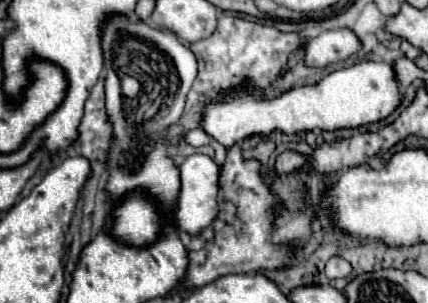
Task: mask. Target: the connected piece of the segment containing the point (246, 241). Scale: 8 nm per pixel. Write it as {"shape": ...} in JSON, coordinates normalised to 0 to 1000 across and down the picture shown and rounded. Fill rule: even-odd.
{"shape":[[[558,482],[535,488],[530,535],[521,548],[516,574],[516,620],[526,660],[540,660],[554,680],[554,719],[563,726],[568,752],[563,772],[549,772],[540,746],[526,746],[498,799],[484,799],[484,812],[465,832],[442,838],[442,891],[428,944],[479,944],[512,911],[526,904],[563,904],[563,898],[586,898],[586,891],[614,891],[614,884],[661,884],[666,871],[680,865],[675,825],[666,812],[647,812],[633,799],[633,700],[629,686],[638,680],[638,640],[629,620],[614,607],[610,574],[605,574],[610,541],[596,528],[568,528]]]}

